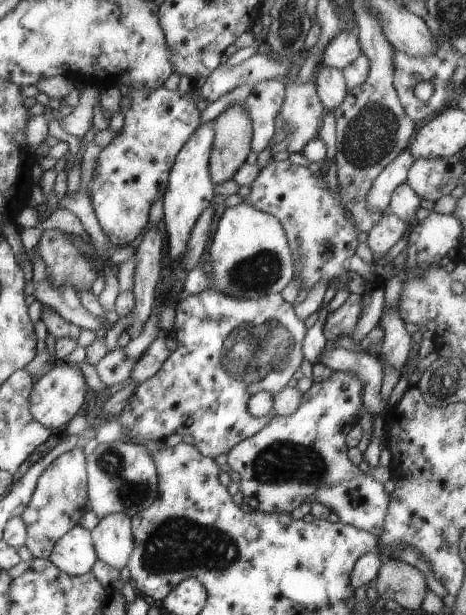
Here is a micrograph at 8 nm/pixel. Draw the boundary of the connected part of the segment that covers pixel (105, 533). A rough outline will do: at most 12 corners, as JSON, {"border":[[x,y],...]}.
{"border":[[100,518],[91,535],[99,559],[119,570],[135,545],[132,518]]}

